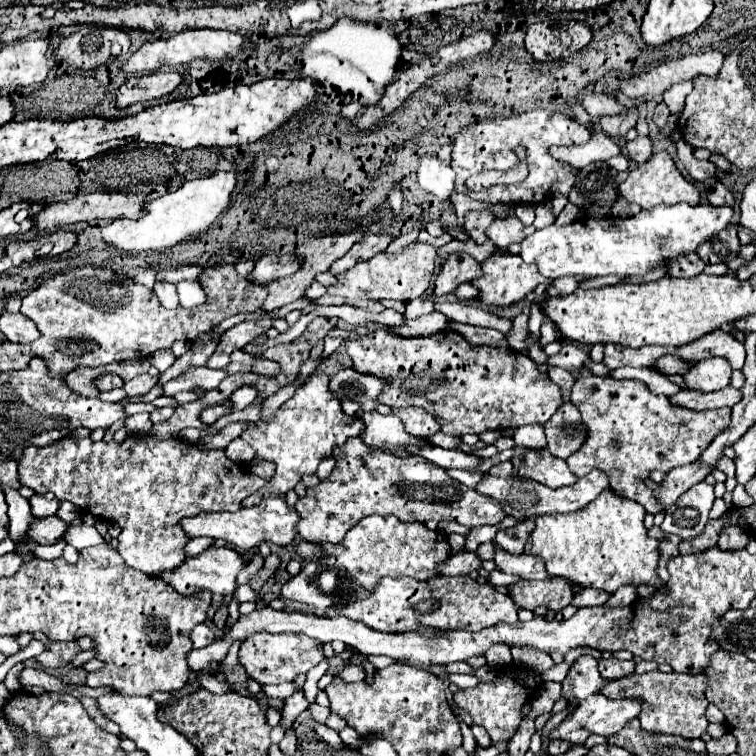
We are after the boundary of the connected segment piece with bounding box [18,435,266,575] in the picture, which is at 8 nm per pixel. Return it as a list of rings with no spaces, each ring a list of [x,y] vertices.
[[[130,435],[122,443],[92,443],[88,437],[64,437],[62,441],[46,447],[26,447],[24,455],[18,459],[18,473],[20,483],[34,489],[36,493],[52,491],[60,501],[72,501],[82,511],[88,511],[98,519],[116,521],[122,527],[118,537],[118,553],[132,569],[138,569],[146,575],[158,575],[166,569],[176,569],[186,559],[184,545],[188,537],[178,525],[182,517],[190,517],[202,511],[238,511],[244,497],[266,485],[262,477],[226,459],[224,449],[206,451],[184,439],[156,441],[150,435]]]

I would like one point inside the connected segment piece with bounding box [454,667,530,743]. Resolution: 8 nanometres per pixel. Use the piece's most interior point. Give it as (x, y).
(497, 707)

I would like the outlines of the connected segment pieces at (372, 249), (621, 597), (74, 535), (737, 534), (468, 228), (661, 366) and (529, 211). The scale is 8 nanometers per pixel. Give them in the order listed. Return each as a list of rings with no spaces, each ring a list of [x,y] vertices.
[[[368,235],[368,239],[356,243],[344,257],[340,257],[338,261],[334,261],[334,265],[328,269],[332,275],[344,273],[346,269],[352,269],[356,263],[366,261],[370,257],[374,257],[376,253],[382,253],[388,245],[390,245],[392,237],[384,237],[384,235]]]
[[[622,587],[618,589],[618,593],[610,595],[610,599],[604,603],[604,607],[628,607],[636,601],[636,587]]]
[[[70,525],[70,529],[64,535],[64,541],[80,551],[80,549],[90,547],[90,545],[102,545],[104,543],[104,537],[96,531],[96,527]]]
[[[730,525],[730,527],[722,529],[718,547],[720,549],[744,549],[748,545],[748,539],[750,537],[744,529],[740,529],[738,525]]]
[[[470,211],[466,213],[466,221],[464,221],[464,231],[476,241],[476,243],[486,243],[486,229],[490,227],[490,223],[494,221],[494,215],[488,211]]]
[[[664,355],[664,357],[656,363],[656,369],[662,371],[662,373],[666,373],[666,375],[672,375],[672,373],[682,375],[682,373],[686,373],[686,369],[690,369],[690,365],[692,365],[692,363],[686,363],[686,361],[682,361],[680,357]]]
[[[528,203],[516,205],[515,215],[525,225],[532,225],[535,219],[536,205],[528,205]]]

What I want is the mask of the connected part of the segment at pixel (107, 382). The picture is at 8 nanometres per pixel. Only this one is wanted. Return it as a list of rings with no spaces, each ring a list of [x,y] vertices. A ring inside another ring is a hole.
[[[102,375],[96,379],[96,385],[100,391],[112,391],[112,389],[124,387],[124,381],[118,375]]]

